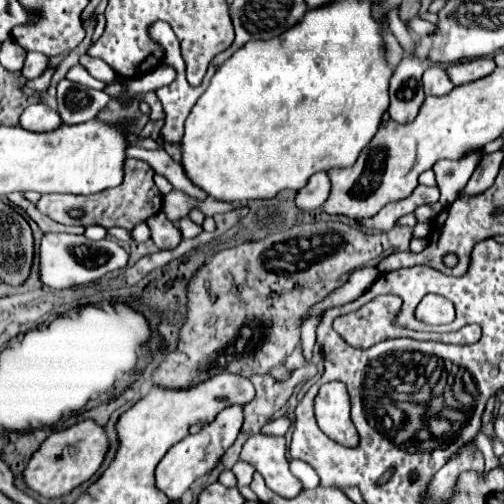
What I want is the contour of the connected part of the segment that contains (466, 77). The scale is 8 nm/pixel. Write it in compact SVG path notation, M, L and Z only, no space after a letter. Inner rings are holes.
M480 57L480 59L470 59L464 63L450 65L446 71L454 81L454 85L464 85L490 75L494 69L496 69L496 63L492 57Z

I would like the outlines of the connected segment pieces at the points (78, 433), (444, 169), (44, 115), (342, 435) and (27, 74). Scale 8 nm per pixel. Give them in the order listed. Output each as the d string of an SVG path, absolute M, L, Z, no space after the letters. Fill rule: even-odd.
M92 419L80 421L68 429L52 433L42 443L42 447L32 455L24 471L24 479L28 487L32 487L34 491L38 491L44 497L68 495L72 489L88 481L100 469L108 449L110 449L110 441L108 441L104 427Z
M478 149L476 153L468 153L468 157L440 159L434 164L432 170L436 173L442 207L448 207L452 201L458 199L460 191L464 189L464 185L472 177L480 159L482 159L482 153Z
M46 101L28 105L20 117L20 127L28 131L36 131L36 133L46 133L46 131L58 129L60 125L62 125L60 115Z
M326 383L316 397L316 421L320 429L340 445L356 447L358 433L350 419L350 395L344 383Z
M28 52L22 68L22 74L27 80L40 76L48 66L49 57L43 53Z

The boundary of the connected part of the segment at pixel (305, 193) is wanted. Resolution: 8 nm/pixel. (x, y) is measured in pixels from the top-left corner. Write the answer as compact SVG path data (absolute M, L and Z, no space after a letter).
M316 173L306 187L302 187L296 195L296 203L300 209L318 209L324 205L324 201L328 199L330 193L330 181L328 181L328 173Z

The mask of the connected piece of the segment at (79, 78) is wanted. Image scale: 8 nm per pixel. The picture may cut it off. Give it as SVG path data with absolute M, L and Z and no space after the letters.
M74 65L68 73L66 73L66 79L74 81L74 83L80 83L80 85L86 85L86 87L92 87L92 89L100 89L104 91L110 83L104 83L104 81L98 81L98 79L92 79L86 69L82 65Z

